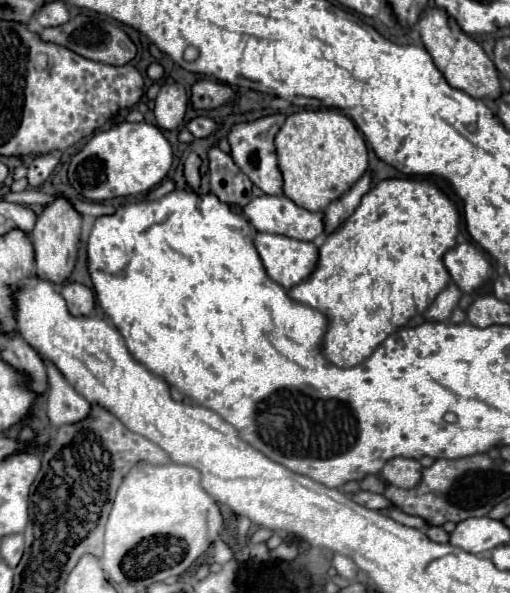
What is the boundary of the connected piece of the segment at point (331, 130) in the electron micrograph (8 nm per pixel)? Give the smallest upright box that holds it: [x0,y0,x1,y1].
[275,109,369,211]

